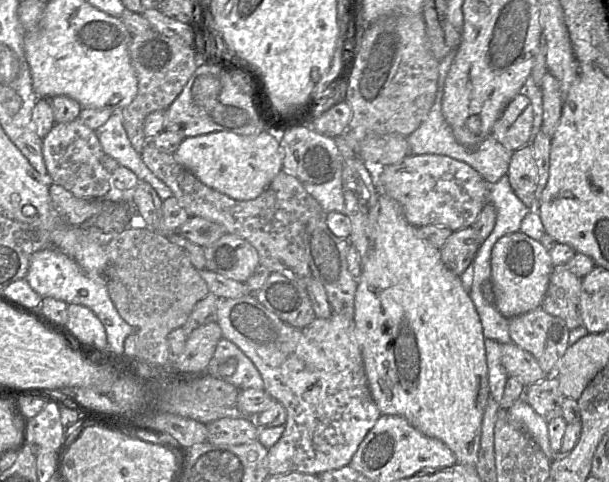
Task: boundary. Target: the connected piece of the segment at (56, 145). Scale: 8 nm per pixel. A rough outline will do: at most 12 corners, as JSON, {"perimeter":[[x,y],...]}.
{"perimeter":[[78,119],[43,138],[47,178],[102,198],[111,173],[95,131]]}

